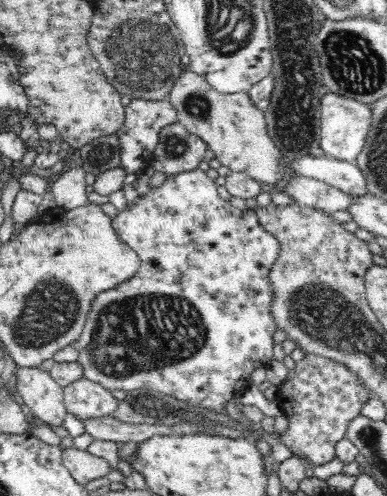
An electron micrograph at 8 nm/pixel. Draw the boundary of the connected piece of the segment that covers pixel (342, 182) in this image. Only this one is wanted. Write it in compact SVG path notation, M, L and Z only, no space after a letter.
M325 155L314 158L300 156L296 158L296 162L293 165L290 165L290 167L293 169L293 171L296 170L296 174L298 175L324 182L349 195L360 197L366 196L366 194L370 193L368 190L366 177L364 177L364 173L362 173L356 161L351 162L340 159L332 159Z

